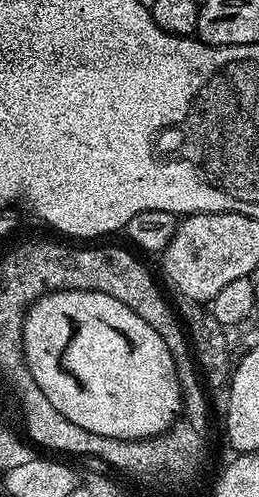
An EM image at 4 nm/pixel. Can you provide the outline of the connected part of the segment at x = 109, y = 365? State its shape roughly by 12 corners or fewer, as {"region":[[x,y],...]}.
{"region":[[110,293],[24,317],[31,382],[72,425],[152,439],[181,414],[171,349]]}

